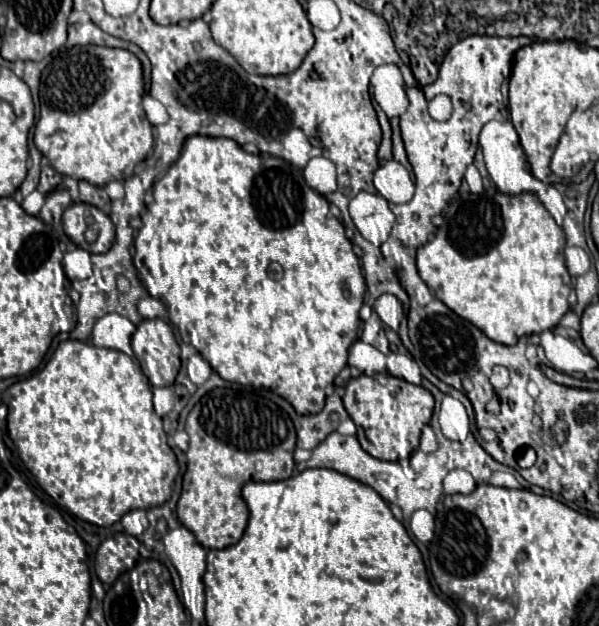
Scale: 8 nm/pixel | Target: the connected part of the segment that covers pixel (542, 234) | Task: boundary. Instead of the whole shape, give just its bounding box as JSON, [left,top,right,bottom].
[417,194,571,346]

